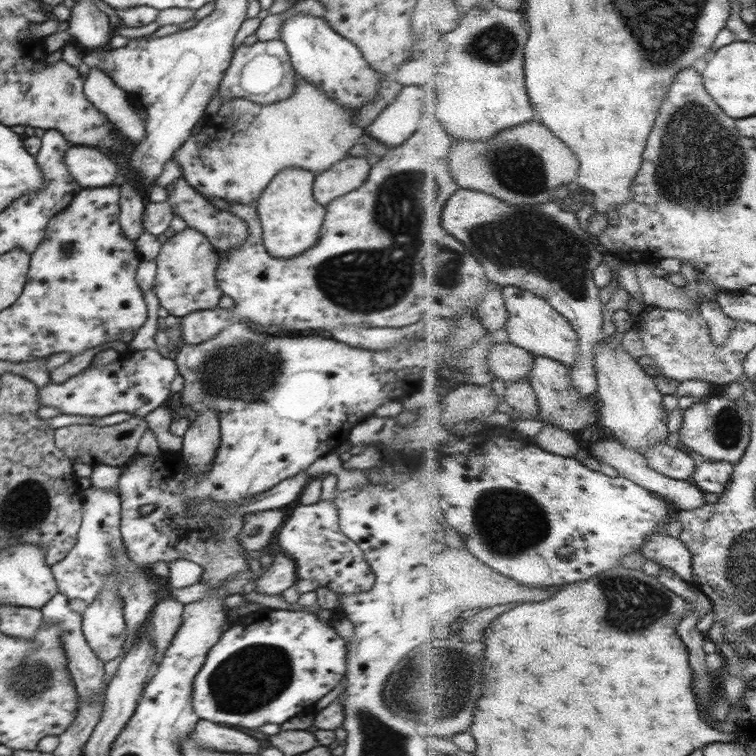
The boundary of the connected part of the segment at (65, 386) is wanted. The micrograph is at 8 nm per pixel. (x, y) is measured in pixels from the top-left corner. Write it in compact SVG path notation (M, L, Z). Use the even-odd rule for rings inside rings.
M114 340L72 356L68 362L50 372L48 385L38 388L38 402L42 406L56 408L60 414L74 414L81 418L102 418L116 412L126 412L144 418L158 406L167 404L168 397L172 394L172 381L179 375L179 370L175 360L160 355L156 349L131 350L126 353L128 350L127 343ZM109 348L113 348L122 356L108 365L90 368L93 357Z

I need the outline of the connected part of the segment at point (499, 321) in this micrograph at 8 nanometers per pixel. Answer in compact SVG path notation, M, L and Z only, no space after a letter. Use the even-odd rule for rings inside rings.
M500 285L500 288L488 294L488 298L478 308L478 316L491 332L508 329L511 314L507 307L504 286Z

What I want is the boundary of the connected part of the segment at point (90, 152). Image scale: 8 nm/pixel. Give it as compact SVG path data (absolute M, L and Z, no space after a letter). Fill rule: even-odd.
M71 145L66 150L64 163L84 188L118 185L123 179L118 163L101 148Z

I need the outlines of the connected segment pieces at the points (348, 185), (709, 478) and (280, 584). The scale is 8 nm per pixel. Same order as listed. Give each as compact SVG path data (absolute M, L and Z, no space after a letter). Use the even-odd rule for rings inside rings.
M348 156L330 166L328 170L316 173L313 188L316 202L326 207L334 198L344 196L362 186L368 178L371 165L366 157Z
M707 459L699 465L693 481L705 493L722 496L727 493L728 485L731 485L734 475L734 463Z
M278 551L268 570L259 574L255 592L266 596L282 595L299 580L296 570L296 563L284 552Z

